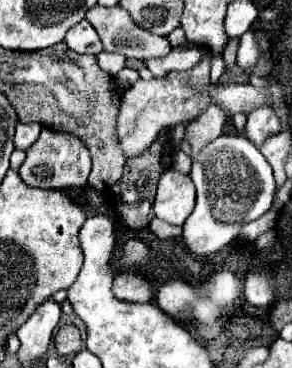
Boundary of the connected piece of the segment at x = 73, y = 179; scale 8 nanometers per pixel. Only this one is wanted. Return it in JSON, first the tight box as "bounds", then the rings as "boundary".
{"bounds":[19,128,91,190],"boundary":[[[43,128],[37,142],[27,150],[27,158],[25,158],[23,166],[19,168],[19,176],[23,178],[23,182],[27,182],[27,186],[63,190],[63,188],[87,186],[89,170],[91,170],[89,150],[83,146],[83,142],[79,138]]]}

